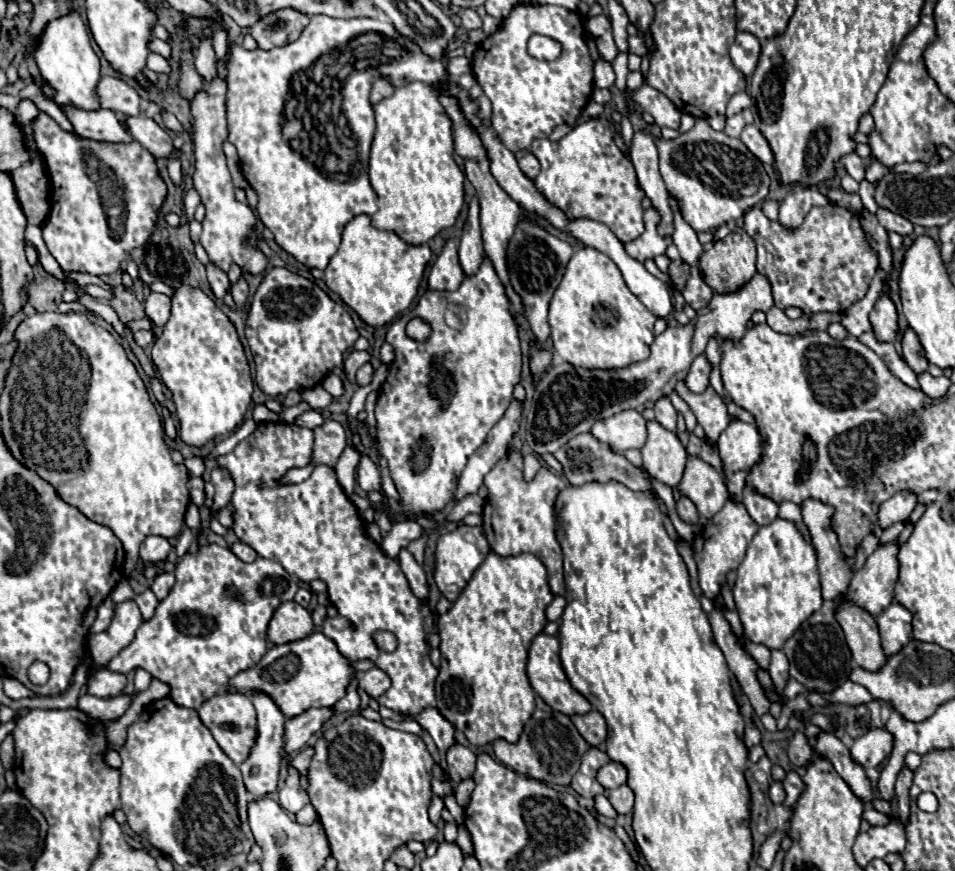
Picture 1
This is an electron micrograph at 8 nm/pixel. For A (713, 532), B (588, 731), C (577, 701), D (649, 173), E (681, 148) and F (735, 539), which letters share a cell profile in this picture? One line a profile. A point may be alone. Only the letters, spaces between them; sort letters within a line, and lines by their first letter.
A F
B
C
D
E

